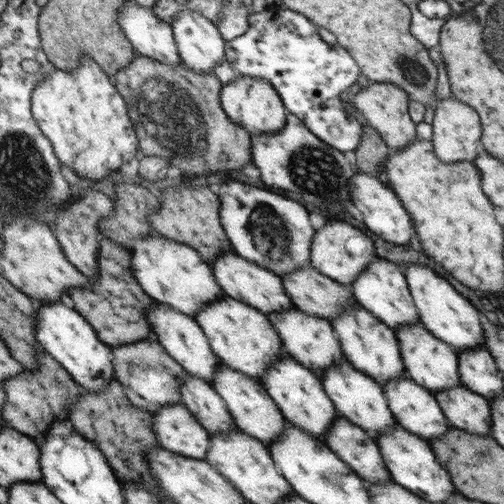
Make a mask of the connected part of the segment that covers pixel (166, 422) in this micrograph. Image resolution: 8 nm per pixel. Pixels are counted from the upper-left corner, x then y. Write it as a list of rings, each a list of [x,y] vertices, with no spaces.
[[[183,404],[162,406],[153,414],[156,439],[164,450],[194,460],[205,460],[211,436]]]

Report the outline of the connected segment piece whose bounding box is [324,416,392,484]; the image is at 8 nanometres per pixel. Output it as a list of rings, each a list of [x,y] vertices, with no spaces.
[[[339,416],[332,422],[324,441],[365,482],[376,484],[392,481],[377,443],[346,418]]]

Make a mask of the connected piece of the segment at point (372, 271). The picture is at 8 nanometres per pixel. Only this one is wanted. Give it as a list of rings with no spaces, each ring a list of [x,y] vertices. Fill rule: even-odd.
[[[378,256],[374,257],[372,262],[354,279],[350,289],[358,303],[394,332],[397,328],[420,321],[405,274],[395,262]]]

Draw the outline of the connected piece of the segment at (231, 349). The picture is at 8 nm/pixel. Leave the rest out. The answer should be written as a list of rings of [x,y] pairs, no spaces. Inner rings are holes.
[[[224,296],[216,298],[197,312],[196,322],[208,337],[209,345],[220,363],[246,373],[249,377],[262,383],[261,378],[268,367],[284,355],[283,344],[268,316],[259,309],[246,303]]]

